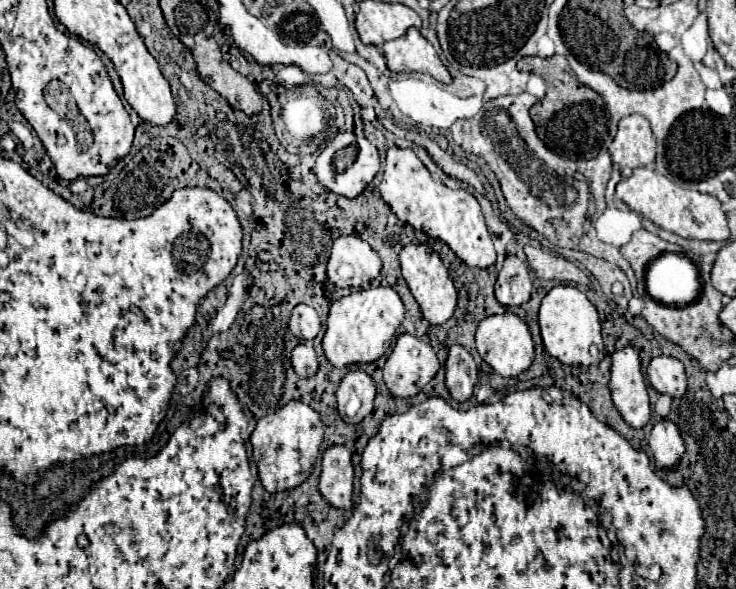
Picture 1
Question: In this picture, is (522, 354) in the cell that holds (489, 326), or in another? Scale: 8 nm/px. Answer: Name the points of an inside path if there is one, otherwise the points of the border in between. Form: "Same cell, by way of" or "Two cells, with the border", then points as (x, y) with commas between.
Same cell, by way of (504, 326)

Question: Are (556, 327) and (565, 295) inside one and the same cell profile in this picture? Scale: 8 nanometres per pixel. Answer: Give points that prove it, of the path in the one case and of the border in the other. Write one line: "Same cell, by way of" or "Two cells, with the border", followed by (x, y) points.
Same cell, by way of (567, 311)

